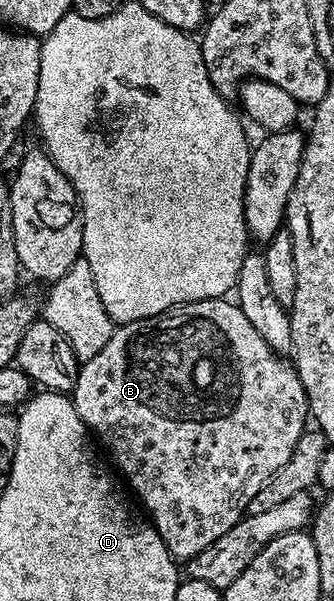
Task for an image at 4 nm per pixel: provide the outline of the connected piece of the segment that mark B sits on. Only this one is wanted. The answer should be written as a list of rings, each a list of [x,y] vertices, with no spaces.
[[[230,298],[178,304],[155,316],[117,325],[108,344],[79,367],[72,399],[87,429],[110,447],[110,452],[118,463],[117,471],[120,476],[122,471],[121,479],[129,485],[132,492],[134,487],[133,495],[142,499],[142,504],[146,507],[145,515],[160,534],[170,555],[178,562],[191,560],[193,556],[200,554],[200,550],[212,546],[216,538],[228,534],[228,530],[232,530],[232,526],[242,520],[246,515],[248,502],[252,502],[252,498],[260,494],[260,486],[264,486],[264,482],[268,482],[268,478],[272,478],[272,474],[276,474],[276,470],[280,470],[280,466],[284,466],[284,462],[292,458],[292,450],[296,450],[296,442],[300,442],[303,432],[307,431],[306,420],[310,416],[310,401],[306,399],[306,391],[293,363],[285,355],[270,349],[268,342],[260,338],[256,326],[252,326],[252,322],[244,318],[244,310],[240,310]]]

